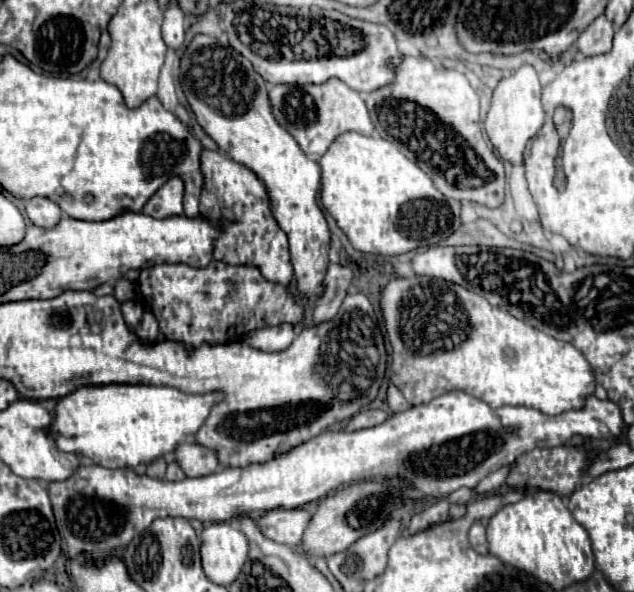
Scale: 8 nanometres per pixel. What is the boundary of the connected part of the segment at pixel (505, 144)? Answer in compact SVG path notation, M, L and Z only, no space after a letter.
M524 65L512 75L504 77L492 95L492 107L488 111L488 117L484 121L484 129L496 149L496 153L510 161L512 165L522 163L522 155L526 149L526 143L542 129L544 125L544 109L540 101L542 85L538 81L538 73L532 65Z

